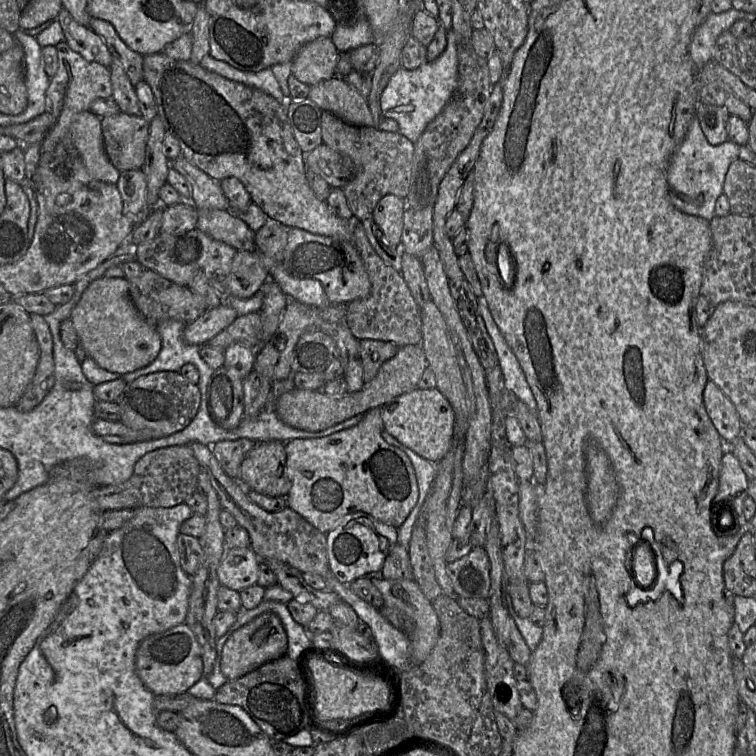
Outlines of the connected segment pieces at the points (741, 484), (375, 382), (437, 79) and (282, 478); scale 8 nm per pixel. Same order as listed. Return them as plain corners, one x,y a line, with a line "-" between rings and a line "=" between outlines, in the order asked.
730,451
725,453
722,458
719,476
719,487
717,494
713,499
713,507
716,508
715,513
718,513
718,509
720,509
723,504
727,505
729,509
734,513
739,527
746,525
746,520
743,515
743,503
745,497
748,495
748,481
749,477
741,467
733,452
=
421,344
399,347
395,356
387,360
377,375
355,392
341,395
327,395
322,389
300,389
297,387
280,395
276,413
285,424
300,430
320,431
334,426
357,414
364,414
375,407
382,407
394,398
417,388
418,382
428,367
428,361
=
448,30
446,38
446,48
435,61
427,61
414,70
400,68
381,95
383,116
395,120
399,125
398,132
414,144
426,126
443,110
457,86
458,58
454,32
=
258,442
241,463
239,481
247,490
269,496
286,496
292,487
286,457
285,442

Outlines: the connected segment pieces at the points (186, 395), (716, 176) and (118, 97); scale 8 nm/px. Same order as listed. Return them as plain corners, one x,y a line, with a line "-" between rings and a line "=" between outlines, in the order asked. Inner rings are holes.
160,371
127,383
116,402
121,408
120,422
147,436
147,440
154,440
179,432
191,423
201,404
201,392
197,384
179,372
=
697,117
692,120
686,136
674,152
668,170
668,188
675,207
688,214
711,221
715,214
715,204
723,194
723,184
730,165
739,159
740,146
727,140
719,145
711,145
=
113,58
108,69
112,86
111,97
118,105
120,111
129,115
141,116
135,89
119,60

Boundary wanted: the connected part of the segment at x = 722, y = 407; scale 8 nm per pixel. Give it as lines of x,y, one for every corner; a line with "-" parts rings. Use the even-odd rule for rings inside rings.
708,380
703,392
707,414
720,436
731,442
742,436
744,425
732,401
712,381

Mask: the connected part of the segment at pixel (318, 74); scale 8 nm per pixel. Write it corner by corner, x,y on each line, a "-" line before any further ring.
318,37
303,45
292,60
292,75
312,86
336,75
340,52
329,37

